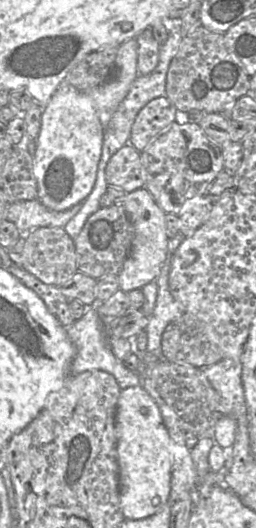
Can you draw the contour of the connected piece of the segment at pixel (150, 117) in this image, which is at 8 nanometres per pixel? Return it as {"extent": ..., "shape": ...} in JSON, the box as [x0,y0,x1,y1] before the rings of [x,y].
{"extent":[129,96,179,152],"shape":[[[167,96],[149,101],[136,115],[129,144],[142,152],[157,135],[178,121],[179,114]]]}

